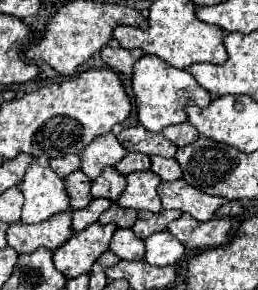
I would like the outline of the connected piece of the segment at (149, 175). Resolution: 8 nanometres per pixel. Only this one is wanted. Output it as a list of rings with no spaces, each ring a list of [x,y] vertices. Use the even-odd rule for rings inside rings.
[[[153,171],[129,173],[125,179],[127,187],[119,195],[115,205],[129,209],[145,209],[151,213],[161,211],[161,199],[157,195],[157,185],[161,183],[161,179]]]

